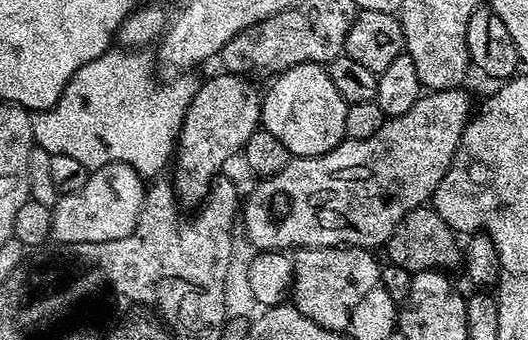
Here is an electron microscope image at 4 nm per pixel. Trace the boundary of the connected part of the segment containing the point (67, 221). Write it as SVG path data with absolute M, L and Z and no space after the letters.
M112 162L92 171L77 194L62 194L57 203L51 207L53 211L54 243L70 242L106 242L107 240L123 240L123 236L133 233L135 224L141 215L145 203L146 179L122 162Z

